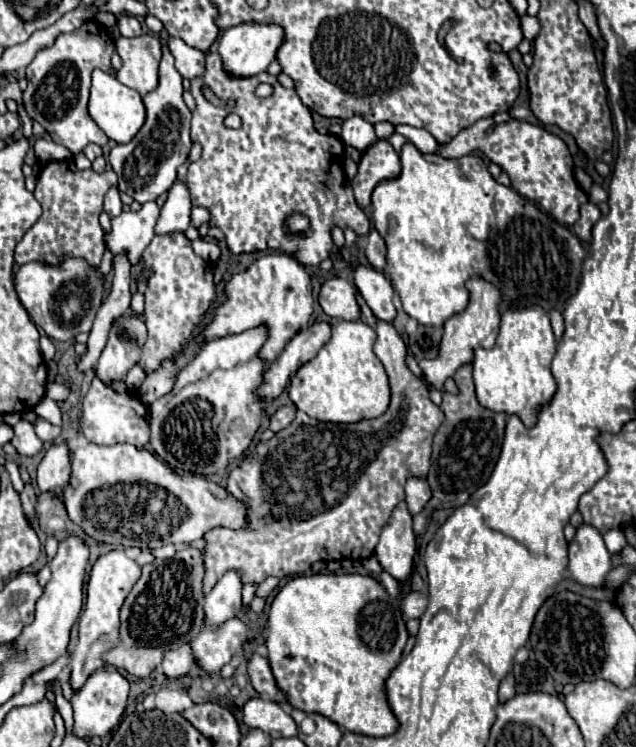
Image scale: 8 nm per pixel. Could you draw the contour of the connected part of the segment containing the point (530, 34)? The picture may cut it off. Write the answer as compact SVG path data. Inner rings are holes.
M521 17L521 31L527 41L533 41L535 35L539 33L539 21L535 17Z

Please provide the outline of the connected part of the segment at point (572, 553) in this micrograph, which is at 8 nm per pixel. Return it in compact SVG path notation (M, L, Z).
M581 525L577 529L577 535L569 545L569 571L581 585L603 587L605 577L611 571L611 553L595 527Z

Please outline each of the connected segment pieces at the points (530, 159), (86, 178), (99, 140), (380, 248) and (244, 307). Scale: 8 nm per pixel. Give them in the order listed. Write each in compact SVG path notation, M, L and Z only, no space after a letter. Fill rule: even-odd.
M479 119L471 127L465 127L451 143L439 145L435 153L445 159L459 159L475 151L481 151L489 161L497 163L509 175L511 187L553 215L557 223L573 225L579 219L579 207L587 201L587 195L579 189L573 177L569 149L557 135L527 121L509 119L497 125L493 119Z
M49 161L41 167L35 185L35 199L43 207L43 215L37 223L23 235L15 247L15 263L25 265L31 261L41 261L47 265L61 265L65 259L79 257L97 269L105 247L103 247L103 229L99 225L99 213L103 209L103 195L107 187L117 183L115 171L111 167L107 173L99 175L93 169L79 171L73 161Z
M85 29L73 31L71 35L59 35L53 47L47 47L35 55L27 67L27 89L23 91L23 105L27 115L37 121L55 143L67 147L71 153L81 153L89 143L105 145L109 137L97 127L87 111L91 71L99 67L105 73L117 71L111 67L111 53L115 45L105 29L93 35Z
M373 229L373 231L369 233L369 243L367 243L367 249L365 249L365 257L367 257L367 261L369 261L377 271L383 271L385 265L387 265L385 255L387 255L385 241L383 241L383 237Z
M291 255L259 257L245 271L229 277L225 283L225 299L215 311L213 321L207 323L199 335L201 343L215 341L225 335L237 335L255 327L267 327L267 341L259 349L259 357L271 363L279 357L283 347L295 337L297 331L307 327L313 313L313 287L305 267Z

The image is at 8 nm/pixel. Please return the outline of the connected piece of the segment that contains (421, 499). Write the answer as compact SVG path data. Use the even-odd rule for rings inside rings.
M409 477L405 483L405 495L407 495L407 505L411 515L417 515L423 505L431 499L431 489L425 477Z

